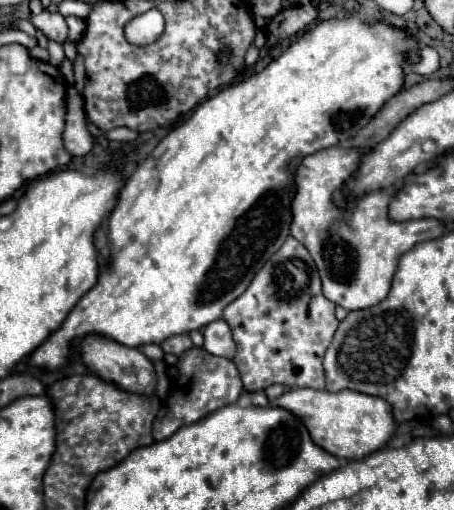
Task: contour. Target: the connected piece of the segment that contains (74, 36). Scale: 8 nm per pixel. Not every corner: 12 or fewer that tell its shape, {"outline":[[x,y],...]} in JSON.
{"outline":[[66,17],[68,41],[78,41],[86,27],[80,17]]}

